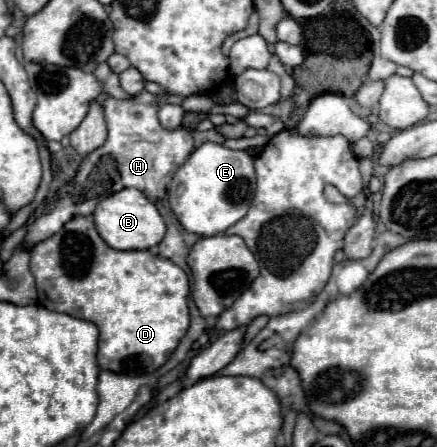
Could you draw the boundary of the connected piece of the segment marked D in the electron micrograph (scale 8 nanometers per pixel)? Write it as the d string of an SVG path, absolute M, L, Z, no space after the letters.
M77 216L69 220L57 234L31 248L31 274L37 282L39 304L47 310L65 312L93 322L99 328L99 352L97 362L103 370L127 372L131 376L151 374L161 368L169 354L177 348L179 340L189 328L189 278L171 260L153 256L149 250L121 252L105 244L95 230L93 218Z

